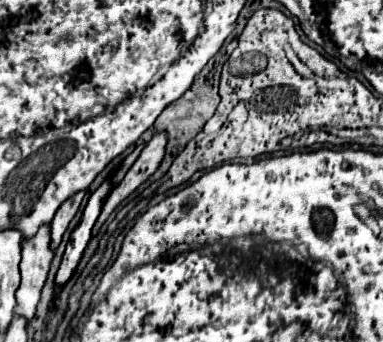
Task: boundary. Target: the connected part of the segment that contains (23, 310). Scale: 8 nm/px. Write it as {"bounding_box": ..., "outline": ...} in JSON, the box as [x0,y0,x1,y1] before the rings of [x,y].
{"bounding_box":[16,224,54,320],"outline":[[[44,224],[44,228],[38,230],[30,240],[22,240],[22,282],[16,290],[16,316],[26,316],[30,320],[36,314],[36,304],[40,300],[40,290],[46,282],[52,256],[54,252],[50,252],[50,224]]]}

